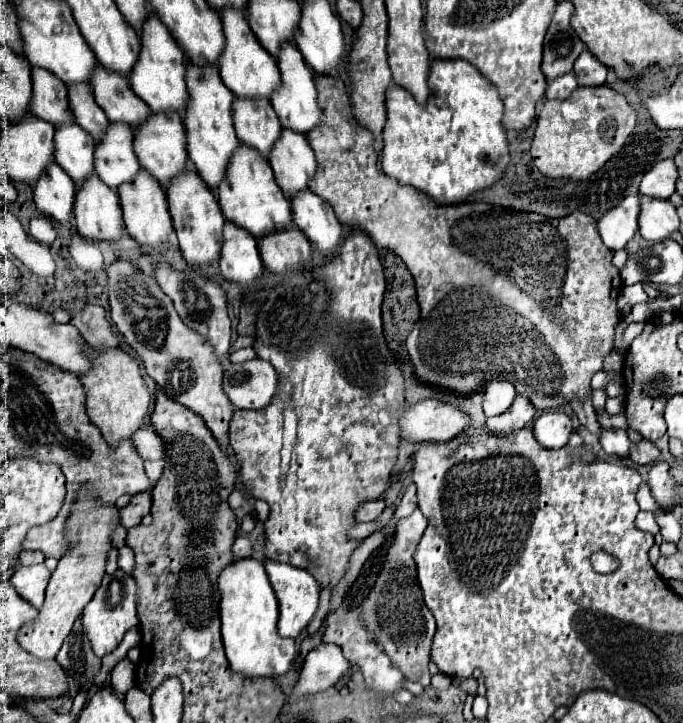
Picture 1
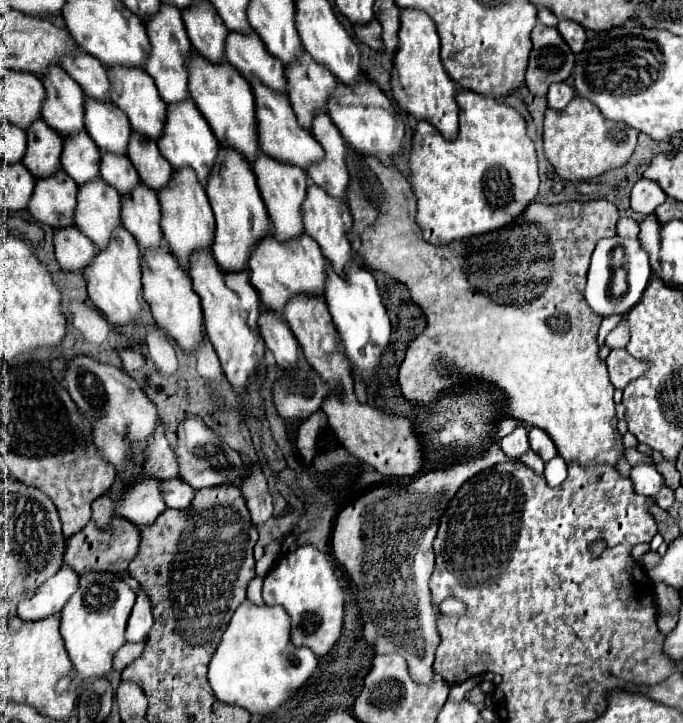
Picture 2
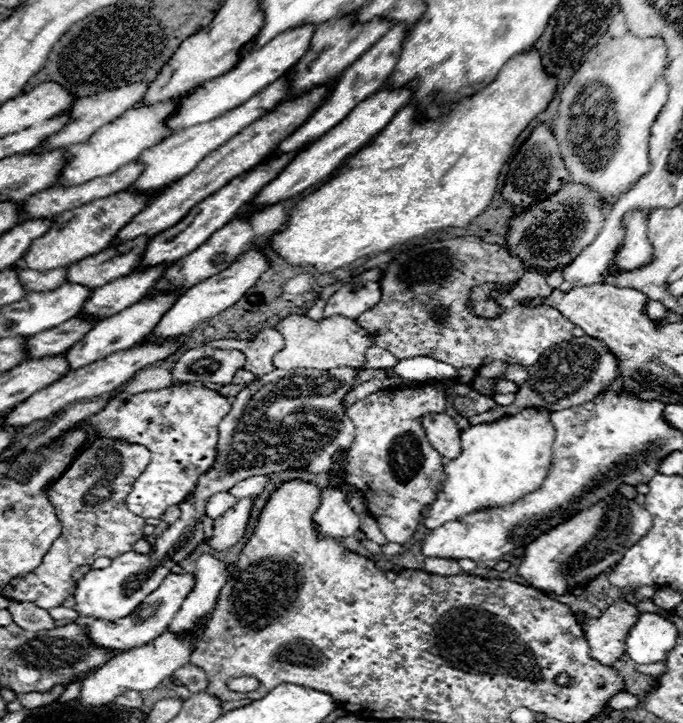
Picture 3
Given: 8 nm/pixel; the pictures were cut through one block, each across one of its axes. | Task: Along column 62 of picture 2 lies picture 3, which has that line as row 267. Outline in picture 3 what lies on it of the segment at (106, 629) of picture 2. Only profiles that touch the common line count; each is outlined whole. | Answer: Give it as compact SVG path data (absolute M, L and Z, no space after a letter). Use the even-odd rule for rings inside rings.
M630 210L630 214L624 214L622 226L626 228L626 234L616 250L614 262L608 268L608 276L616 276L618 272L626 270L636 270L652 262L652 244L646 236L646 222L648 214L642 210Z

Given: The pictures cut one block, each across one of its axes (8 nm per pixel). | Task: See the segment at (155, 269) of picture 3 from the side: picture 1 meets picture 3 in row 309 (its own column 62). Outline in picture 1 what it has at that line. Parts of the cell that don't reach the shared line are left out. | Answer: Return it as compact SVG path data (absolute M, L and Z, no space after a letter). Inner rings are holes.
M32 68L32 114L40 120L62 126L74 122L74 114L68 102L68 88L58 82L48 70Z

